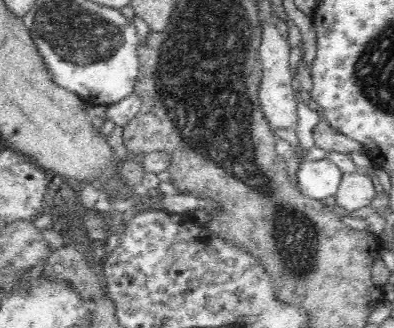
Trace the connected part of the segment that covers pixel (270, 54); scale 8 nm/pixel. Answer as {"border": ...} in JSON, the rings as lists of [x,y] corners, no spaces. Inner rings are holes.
{"border":[[[273,23],[263,24],[263,33],[261,34],[261,46],[259,57],[262,62],[262,79],[259,86],[259,102],[265,115],[265,119],[269,121],[271,129],[276,134],[277,128],[295,128],[298,123],[297,101],[294,99],[293,77],[289,69],[289,54],[291,48],[289,42],[285,39],[281,32]]]}

